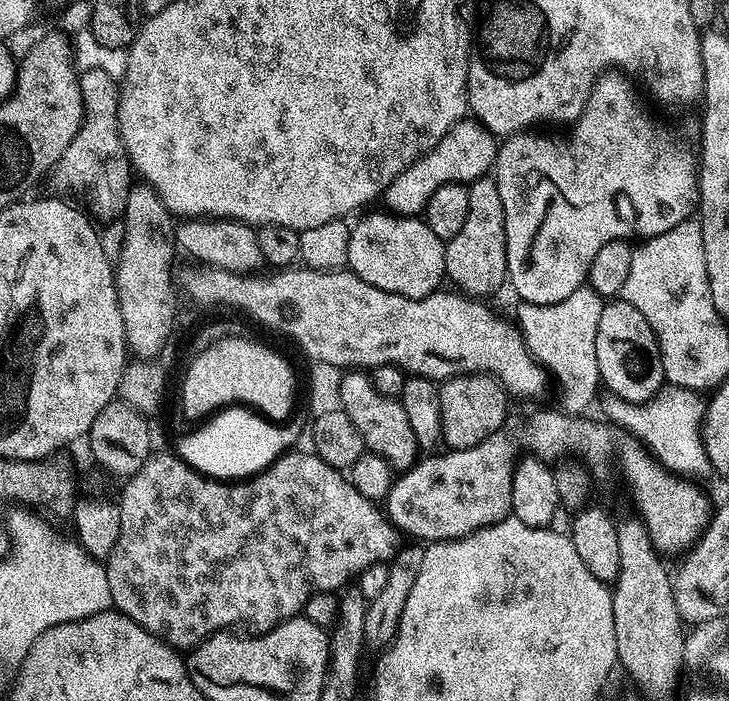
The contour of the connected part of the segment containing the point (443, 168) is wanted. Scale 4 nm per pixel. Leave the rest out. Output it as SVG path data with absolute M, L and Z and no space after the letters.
M475 118L459 120L453 128L422 158L414 161L394 182L389 186L382 197L387 211L395 212L398 216L419 217L423 213L426 202L434 190L447 184L466 184L477 180L479 176L487 176L493 171L496 163L496 149L498 147L497 137L493 136L481 126L480 121Z

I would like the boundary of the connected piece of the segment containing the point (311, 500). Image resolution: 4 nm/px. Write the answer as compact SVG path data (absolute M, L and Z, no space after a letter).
M157 451L149 456L137 473L127 477L125 484L128 485L121 492L120 500L118 499L120 510L118 542L114 542L114 550L106 561L113 605L131 620L138 622L138 626L142 626L147 632L163 640L165 644L171 644L177 650L191 650L208 636L213 636L215 632L235 629L235 624L245 624L248 630L263 634L268 629L276 627L281 620L303 613L304 603L315 592L336 592L349 583L348 576L359 577L360 571L366 566L391 560L402 546L402 533L388 521L381 505L358 494L351 479L341 469L332 468L326 462L322 462L322 458L316 455L315 451L298 451L285 452L268 468L243 482L221 482L219 479L205 476L171 451L170 453Z

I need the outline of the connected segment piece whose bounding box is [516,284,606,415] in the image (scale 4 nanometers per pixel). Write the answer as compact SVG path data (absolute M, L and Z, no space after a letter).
M588 285L574 290L562 302L541 305L519 301L516 318L528 352L553 376L561 386L561 407L571 415L587 413L600 391L600 371L595 351L598 323L606 300Z

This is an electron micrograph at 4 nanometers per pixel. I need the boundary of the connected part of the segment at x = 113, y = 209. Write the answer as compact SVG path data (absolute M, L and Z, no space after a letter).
M93 66L79 73L80 89L84 99L84 125L74 134L74 142L66 146L66 154L56 163L50 173L50 181L57 193L68 194L75 188L88 192L92 208L100 216L123 217L127 194L134 183L134 169L128 152L120 137L116 121L120 105L120 84L117 77L106 74L106 70Z

